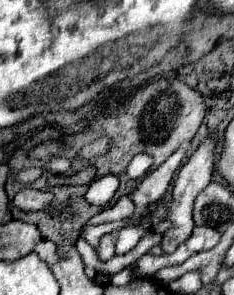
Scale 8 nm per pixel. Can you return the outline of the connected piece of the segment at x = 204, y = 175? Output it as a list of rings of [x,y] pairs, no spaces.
[[[209,134],[199,144],[199,148],[191,154],[191,158],[183,164],[183,168],[177,174],[177,180],[173,182],[173,200],[171,200],[171,205],[168,207],[169,214],[167,218],[173,222],[175,228],[170,228],[162,234],[161,246],[163,246],[165,254],[175,252],[177,246],[183,244],[191,236],[191,232],[195,228],[195,222],[193,222],[193,200],[211,182],[211,176],[213,176],[213,170],[215,170],[215,148],[217,148],[217,138],[215,138],[215,134]]]

